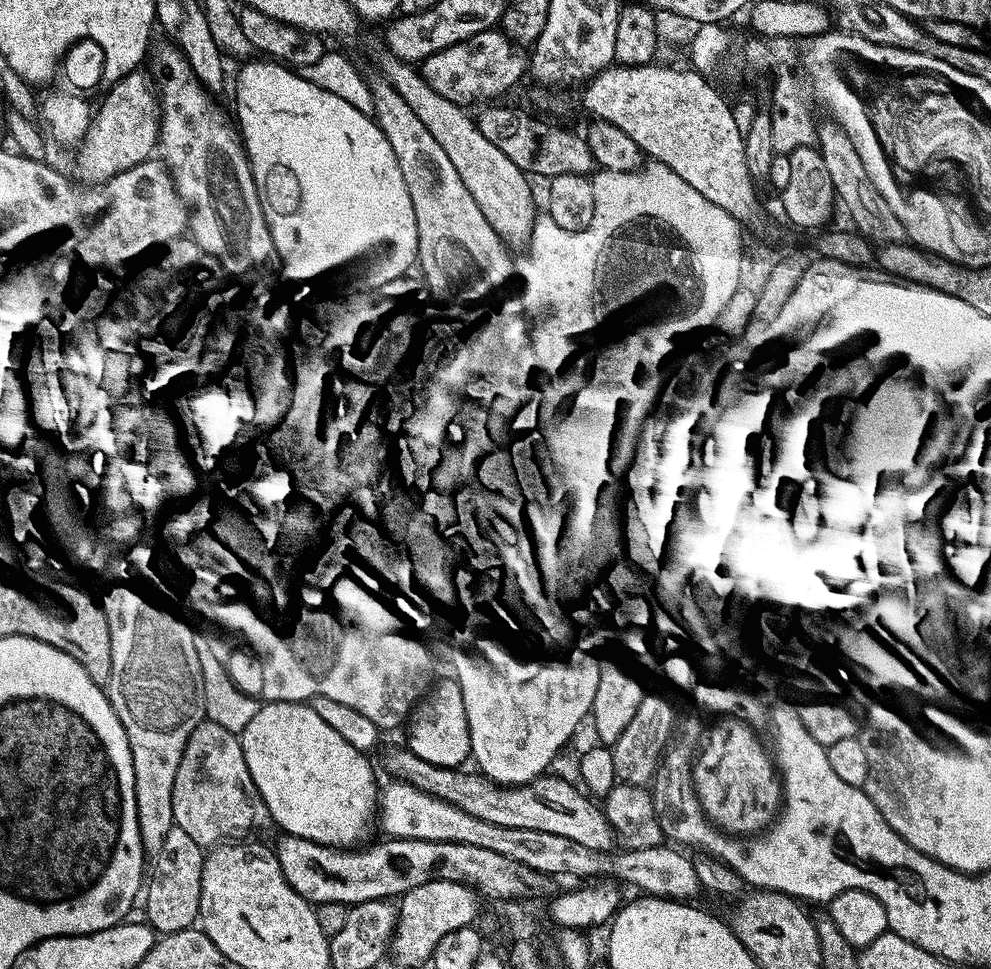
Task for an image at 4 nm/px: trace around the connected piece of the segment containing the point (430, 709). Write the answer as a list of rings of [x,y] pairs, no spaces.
[[[450,677],[440,681],[436,688],[417,705],[413,711],[406,729],[408,741],[406,746],[416,757],[436,768],[458,770],[471,759],[471,734],[469,718],[466,714],[465,699],[462,695],[461,684]]]

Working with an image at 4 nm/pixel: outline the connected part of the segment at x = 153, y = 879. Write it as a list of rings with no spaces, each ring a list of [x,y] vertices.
[[[174,830],[162,842],[162,850],[154,858],[153,866],[150,868],[150,879],[146,884],[146,900],[148,896],[148,917],[147,923],[153,932],[161,937],[173,936],[179,932],[186,932],[197,927],[200,920],[200,899],[202,898],[202,874],[204,873],[204,861],[206,859],[205,849],[200,847],[190,834]]]

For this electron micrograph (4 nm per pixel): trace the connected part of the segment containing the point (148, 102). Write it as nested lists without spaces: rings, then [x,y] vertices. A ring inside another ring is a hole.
[[[137,70],[124,77],[119,84],[111,85],[110,91],[112,93],[109,94],[108,101],[101,106],[96,121],[91,121],[87,136],[80,148],[78,159],[78,173],[80,172],[82,178],[80,180],[85,185],[99,186],[123,174],[123,172],[130,171],[132,168],[153,159],[160,142],[158,98],[154,93],[153,85],[152,88],[148,85],[149,77],[147,75],[144,77],[142,73],[143,71]]]

